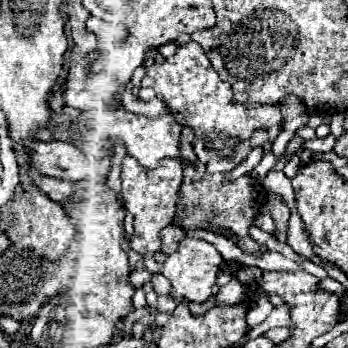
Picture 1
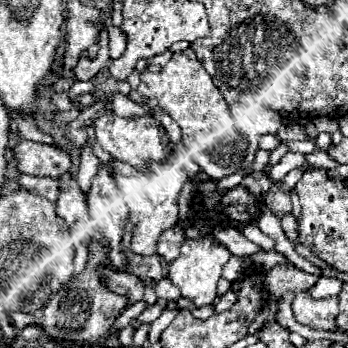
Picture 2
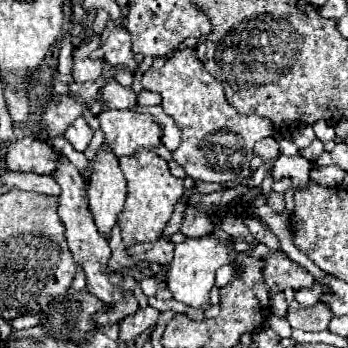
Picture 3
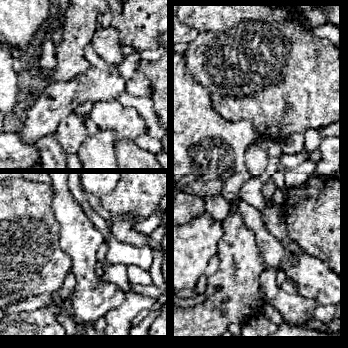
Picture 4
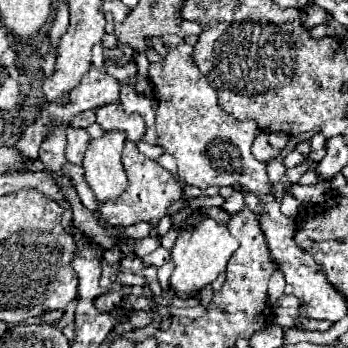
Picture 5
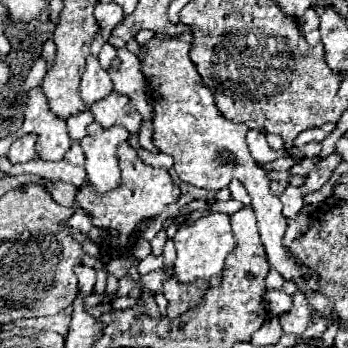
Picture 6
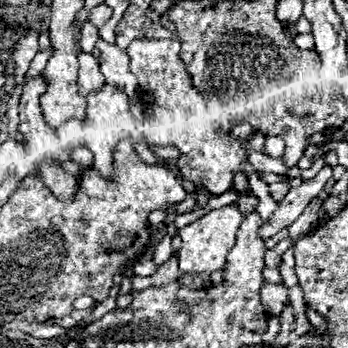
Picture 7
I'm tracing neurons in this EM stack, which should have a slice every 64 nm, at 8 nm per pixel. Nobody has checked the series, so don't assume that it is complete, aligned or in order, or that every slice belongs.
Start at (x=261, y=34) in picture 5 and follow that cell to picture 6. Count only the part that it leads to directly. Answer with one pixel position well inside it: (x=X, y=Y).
(x=262, y=72)

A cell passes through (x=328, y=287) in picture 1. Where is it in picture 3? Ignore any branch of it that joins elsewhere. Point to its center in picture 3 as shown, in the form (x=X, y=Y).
(x=309, y=297)

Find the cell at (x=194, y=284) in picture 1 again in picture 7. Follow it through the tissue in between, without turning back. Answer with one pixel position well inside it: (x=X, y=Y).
(x=207, y=242)

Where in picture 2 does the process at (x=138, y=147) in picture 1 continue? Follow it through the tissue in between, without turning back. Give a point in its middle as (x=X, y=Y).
(x=134, y=141)

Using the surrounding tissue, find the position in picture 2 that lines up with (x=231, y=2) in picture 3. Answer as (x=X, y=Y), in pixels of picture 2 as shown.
(x=227, y=5)

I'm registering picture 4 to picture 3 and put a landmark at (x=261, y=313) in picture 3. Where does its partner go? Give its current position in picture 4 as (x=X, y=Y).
(x=252, y=300)

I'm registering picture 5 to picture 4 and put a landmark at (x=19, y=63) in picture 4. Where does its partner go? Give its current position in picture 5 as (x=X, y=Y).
(x=26, y=69)

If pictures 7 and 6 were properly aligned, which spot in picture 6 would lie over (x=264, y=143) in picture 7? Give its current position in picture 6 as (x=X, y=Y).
(x=258, y=144)

